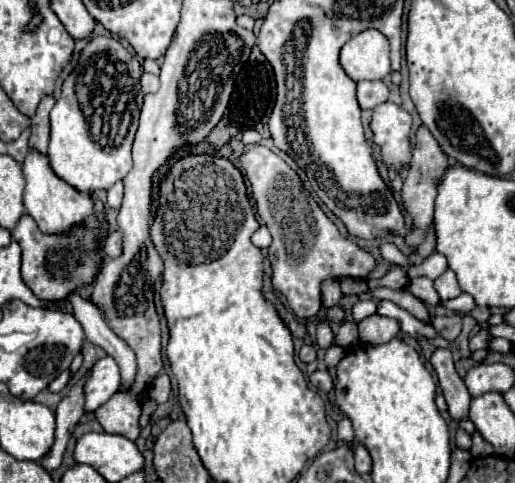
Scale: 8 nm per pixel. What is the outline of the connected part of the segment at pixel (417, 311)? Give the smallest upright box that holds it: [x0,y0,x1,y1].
[369,288,429,322]

